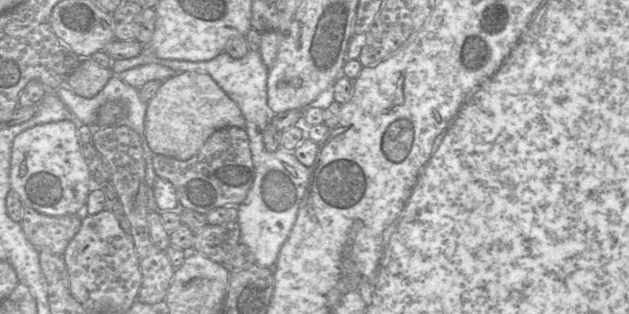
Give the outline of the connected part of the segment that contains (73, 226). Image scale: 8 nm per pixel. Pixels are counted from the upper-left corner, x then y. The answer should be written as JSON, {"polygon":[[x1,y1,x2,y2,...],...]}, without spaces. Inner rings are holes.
{"polygon":[[24,204,20,225,26,238,38,252,63,255,79,231,82,219,87,215,86,204,78,213,63,216,44,215]]}

